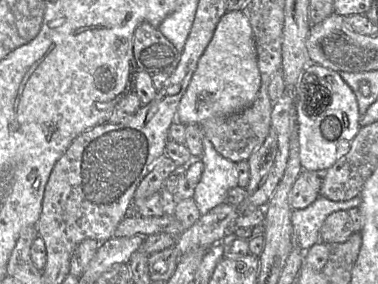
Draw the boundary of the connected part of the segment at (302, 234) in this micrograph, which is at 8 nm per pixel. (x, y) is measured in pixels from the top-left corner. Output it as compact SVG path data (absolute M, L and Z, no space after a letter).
M360 195L348 201L331 201L319 196L305 209L292 210L291 224L294 234L294 246L307 251L320 242L320 229L325 219L336 211L347 211L358 208L361 204Z

